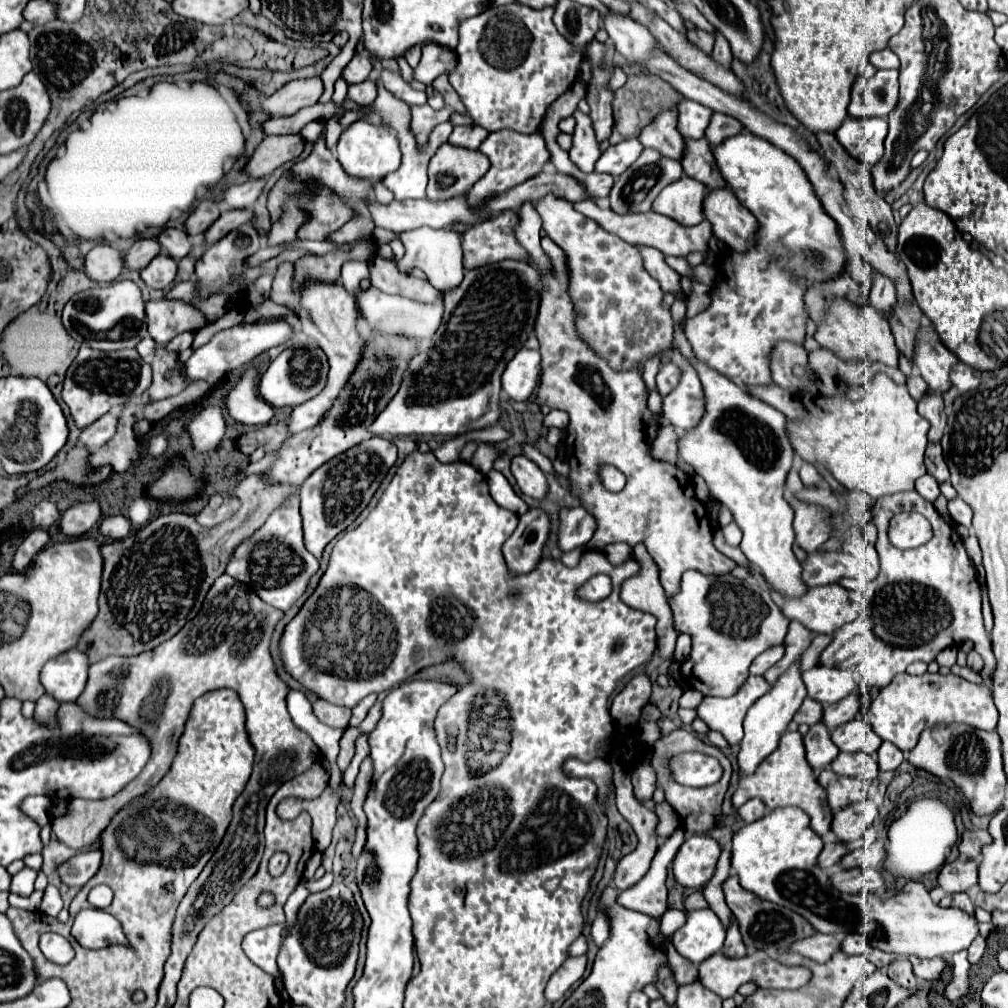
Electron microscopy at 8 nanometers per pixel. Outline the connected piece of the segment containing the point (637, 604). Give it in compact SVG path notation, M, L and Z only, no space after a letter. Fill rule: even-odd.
M637 543L633 549L633 557L641 565L641 573L627 579L621 587L621 599L639 611L653 613L657 617L657 637L659 637L659 655L673 657L673 647L677 639L677 631L673 629L671 609L663 595L663 587L659 583L657 565L649 557L643 543Z

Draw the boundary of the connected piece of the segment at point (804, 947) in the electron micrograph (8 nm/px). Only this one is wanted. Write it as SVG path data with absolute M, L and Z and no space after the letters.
M815 932L813 937L805 939L805 941L797 941L791 945L791 951L801 953L817 963L825 963L833 957L833 953L837 953L841 949L841 941L835 935L823 935L823 933Z

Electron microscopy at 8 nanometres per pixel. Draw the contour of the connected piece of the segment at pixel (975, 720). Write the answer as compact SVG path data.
M899 673L893 681L881 689L881 693L873 699L867 721L871 723L873 731L883 739L897 745L903 753L913 749L919 741L923 729L931 729L937 723L965 723L977 729L991 731L997 725L997 707L993 705L993 695L987 685L977 685L965 681L953 673L949 675L931 675L923 673L913 677L909 673Z

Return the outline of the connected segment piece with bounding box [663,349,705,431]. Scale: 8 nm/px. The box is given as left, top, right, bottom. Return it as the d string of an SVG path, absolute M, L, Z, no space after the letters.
M677 349L671 353L671 359L683 369L683 375L679 385L663 399L663 415L679 431L693 429L693 425L701 421L701 413L705 413L705 391L701 389L697 371Z

